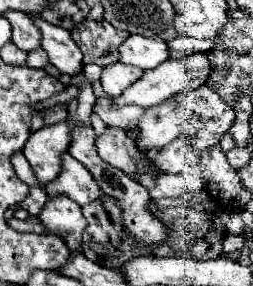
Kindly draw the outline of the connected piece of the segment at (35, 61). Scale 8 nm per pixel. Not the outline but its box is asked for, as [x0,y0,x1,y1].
[26,49,50,69]

